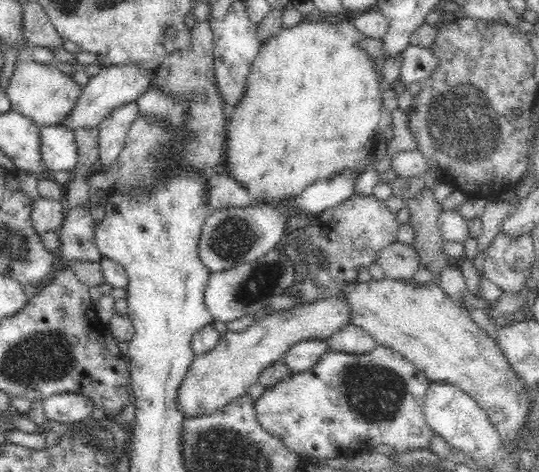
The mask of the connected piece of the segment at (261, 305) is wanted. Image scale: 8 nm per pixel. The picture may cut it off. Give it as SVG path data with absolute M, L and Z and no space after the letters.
M276 248L251 262L233 266L228 271L211 273L204 291L206 308L213 321L234 321L243 315L257 315L267 311L276 295L282 295L286 287L294 283L294 260Z

